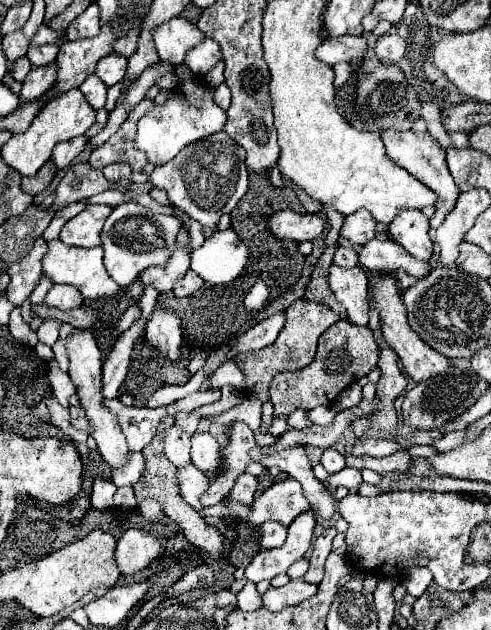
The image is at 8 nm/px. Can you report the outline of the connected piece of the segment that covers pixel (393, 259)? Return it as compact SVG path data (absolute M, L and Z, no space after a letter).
M369 240L367 244L361 246L359 250L359 262L371 272L395 272L403 268L415 278L423 278L431 266L429 262L415 260L411 254L407 254L399 244L393 240Z

